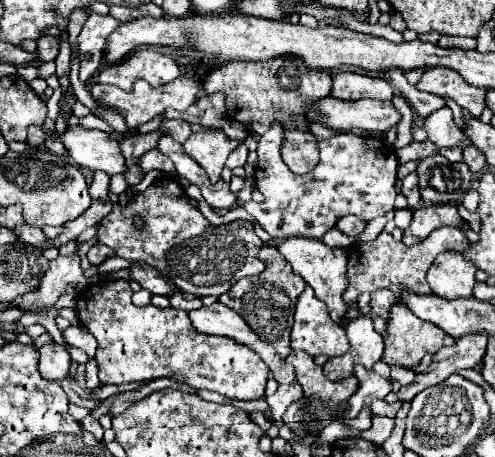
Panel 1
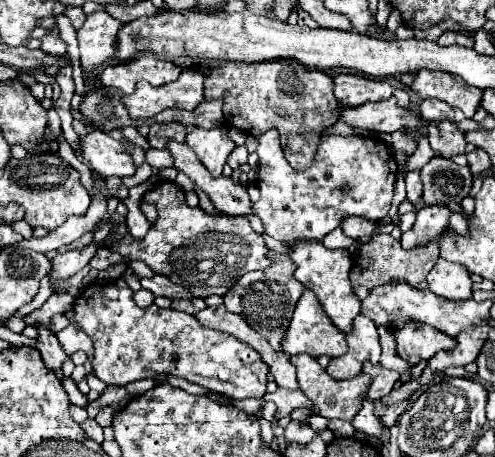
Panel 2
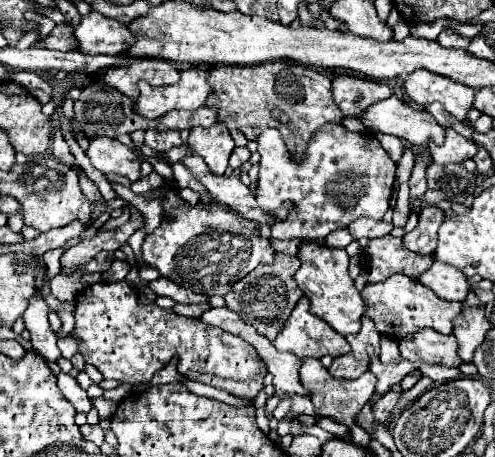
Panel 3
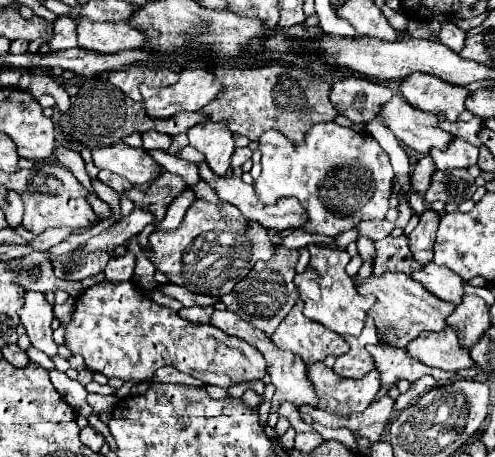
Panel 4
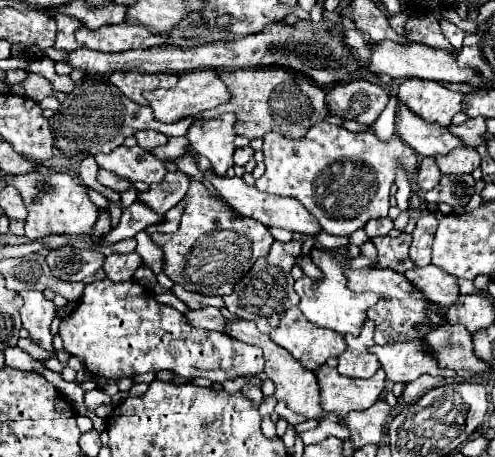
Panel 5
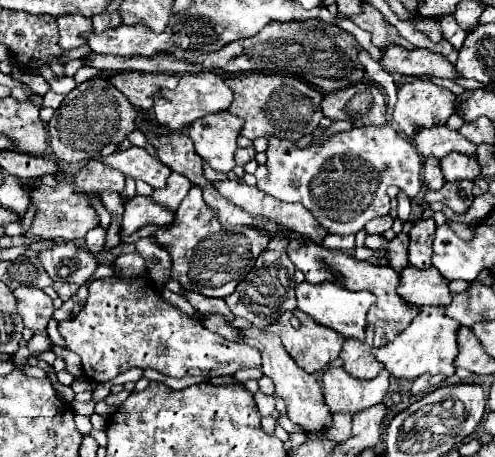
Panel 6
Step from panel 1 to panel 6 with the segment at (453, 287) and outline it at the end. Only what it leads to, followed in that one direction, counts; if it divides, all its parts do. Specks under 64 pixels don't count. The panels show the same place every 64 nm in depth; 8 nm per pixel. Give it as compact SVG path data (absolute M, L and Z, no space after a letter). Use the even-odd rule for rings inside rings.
M406 266L400 272L400 296L416 306L448 306L452 302L452 292L448 288L448 280L440 276L436 268L416 268Z

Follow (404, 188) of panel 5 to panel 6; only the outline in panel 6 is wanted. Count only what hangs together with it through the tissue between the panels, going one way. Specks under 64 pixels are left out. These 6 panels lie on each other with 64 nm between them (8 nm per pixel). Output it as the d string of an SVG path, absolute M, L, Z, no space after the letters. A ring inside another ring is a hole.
M400 190L398 196L396 196L396 200L398 200L398 218L402 218L404 222L408 222L410 220L410 210L412 210L412 202L410 202L408 194L404 190Z

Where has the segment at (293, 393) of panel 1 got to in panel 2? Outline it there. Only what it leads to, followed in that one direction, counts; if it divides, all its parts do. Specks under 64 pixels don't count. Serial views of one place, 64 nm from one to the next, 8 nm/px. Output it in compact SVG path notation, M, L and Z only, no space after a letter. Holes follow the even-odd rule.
M278 388L274 393L267 392L263 398L265 401L272 401L276 404L276 419L286 417L293 409L300 408L302 406L313 408L312 402L306 398L300 389L289 390Z

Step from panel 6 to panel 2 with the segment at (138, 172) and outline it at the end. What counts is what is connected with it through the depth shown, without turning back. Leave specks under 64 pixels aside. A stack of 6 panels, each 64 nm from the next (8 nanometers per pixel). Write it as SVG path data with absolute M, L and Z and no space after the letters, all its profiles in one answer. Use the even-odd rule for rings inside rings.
M90 130L86 136L78 136L82 158L102 176L130 176L134 174L132 158L126 154L124 146L110 138L102 130Z

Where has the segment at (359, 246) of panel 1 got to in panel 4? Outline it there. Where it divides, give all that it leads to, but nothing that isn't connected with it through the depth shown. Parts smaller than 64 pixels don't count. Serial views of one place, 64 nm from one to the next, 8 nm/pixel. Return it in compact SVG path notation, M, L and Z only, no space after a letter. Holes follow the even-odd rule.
M406 234L400 238L386 236L384 240L374 242L376 248L376 258L374 258L374 274L382 276L386 272L404 272L412 274L416 270L422 270L422 264L416 264L414 256L408 250L408 240Z

